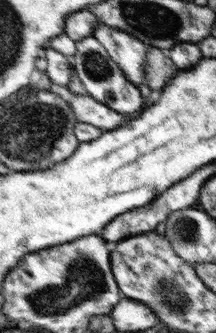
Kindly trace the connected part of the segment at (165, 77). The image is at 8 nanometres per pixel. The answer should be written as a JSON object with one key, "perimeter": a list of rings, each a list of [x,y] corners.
{"perimeter":[[[150,47],[147,51],[145,63],[145,83],[157,92],[161,92],[180,71],[180,67],[169,57],[168,51],[163,48]]]}

